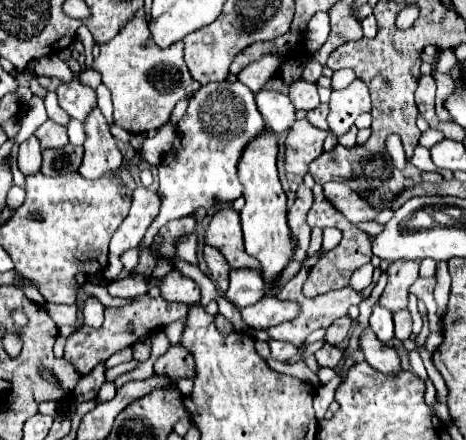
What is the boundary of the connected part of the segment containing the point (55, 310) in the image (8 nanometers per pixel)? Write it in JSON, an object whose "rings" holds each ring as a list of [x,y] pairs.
{"rings":[[[43,304],[45,312],[55,320],[55,324],[73,324],[77,316],[77,306],[63,306],[63,304]]]}

